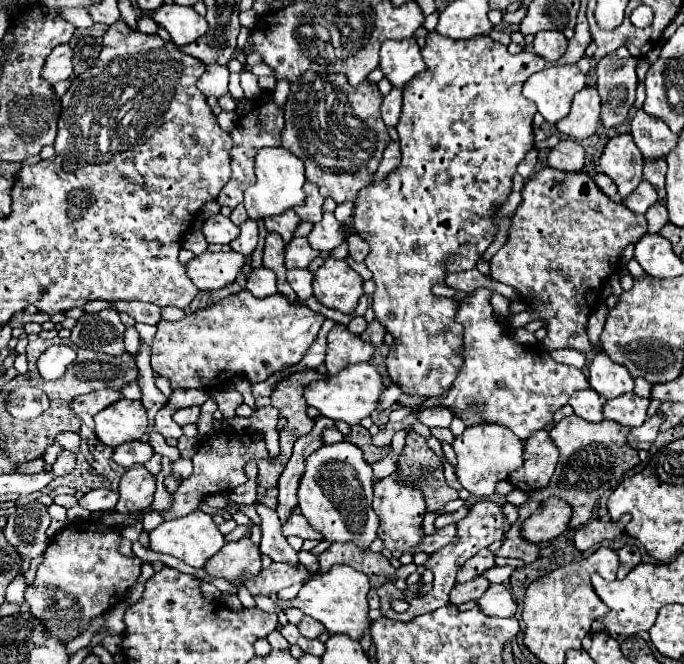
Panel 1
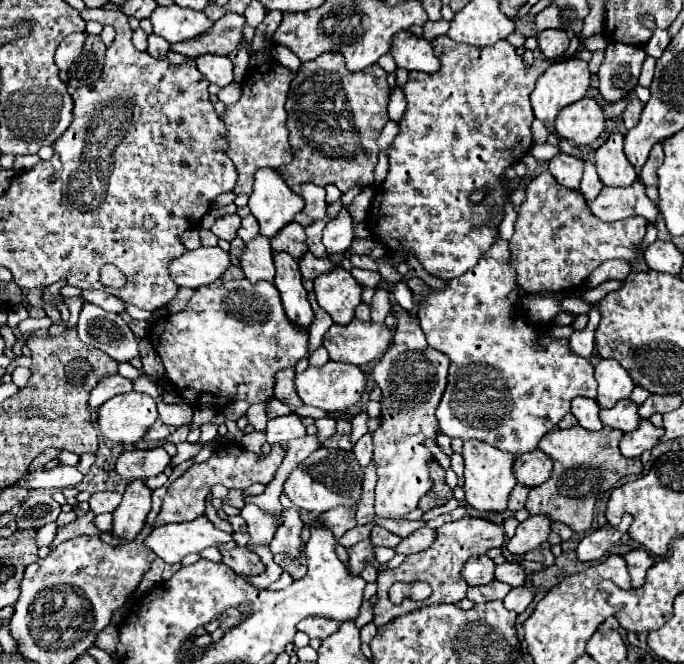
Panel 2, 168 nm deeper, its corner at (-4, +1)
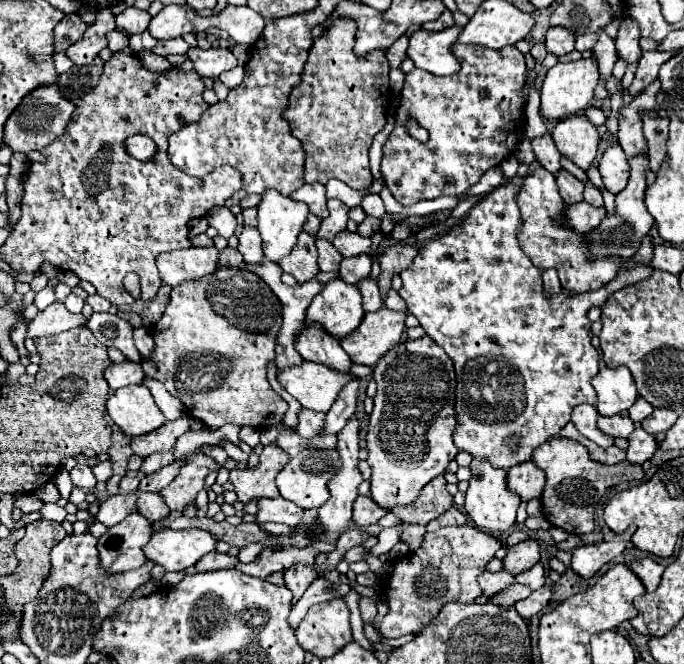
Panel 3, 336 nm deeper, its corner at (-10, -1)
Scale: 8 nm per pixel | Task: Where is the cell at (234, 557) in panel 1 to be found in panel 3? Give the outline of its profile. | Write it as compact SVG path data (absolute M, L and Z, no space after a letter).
M260 498L256 524L262 526L266 522L282 522L288 526L298 526L302 514L304 514L302 508L298 508L294 502L288 502L284 498Z

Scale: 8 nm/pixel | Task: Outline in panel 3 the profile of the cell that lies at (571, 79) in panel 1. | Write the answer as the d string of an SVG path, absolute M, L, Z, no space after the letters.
M580 58L576 62L560 62L554 68L548 70L544 84L542 84L542 104L540 104L540 114L548 120L548 122L556 122L562 118L568 118L572 114L578 114L582 110L586 110L590 106L590 100L594 96L594 88L598 84L598 68L594 66L594 62L590 58Z

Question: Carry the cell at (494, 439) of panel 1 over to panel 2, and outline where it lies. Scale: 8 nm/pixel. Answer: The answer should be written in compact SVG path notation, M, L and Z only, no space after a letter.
M468 440L464 442L464 500L468 506L480 510L480 512L504 512L508 506L508 496L512 488L516 486L512 464L514 456L508 452L502 452L490 444Z

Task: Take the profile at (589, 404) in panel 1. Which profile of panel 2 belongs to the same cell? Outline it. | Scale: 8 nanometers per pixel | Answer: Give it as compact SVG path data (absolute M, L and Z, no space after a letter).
M574 398L572 400L572 414L576 416L578 424L586 430L602 428L598 412L600 412L600 406L596 404L596 400L590 400L590 398Z

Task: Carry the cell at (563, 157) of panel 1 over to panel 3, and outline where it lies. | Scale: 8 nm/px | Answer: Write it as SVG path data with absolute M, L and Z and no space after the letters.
M560 168L560 172L556 172L556 182L560 188L560 196L564 198L564 202L580 202L582 200L582 192L584 192L584 184L572 176L568 170Z

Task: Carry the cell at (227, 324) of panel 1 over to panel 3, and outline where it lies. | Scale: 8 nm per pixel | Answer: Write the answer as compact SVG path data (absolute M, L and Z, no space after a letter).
M220 268L208 278L184 282L172 290L172 300L164 316L154 324L154 352L142 358L142 368L148 378L160 380L166 390L180 398L188 414L204 422L212 430L232 422L240 426L254 426L258 430L278 426L288 404L278 396L268 382L268 364L276 360L276 338L282 328L282 304L272 294L262 278L242 268Z

